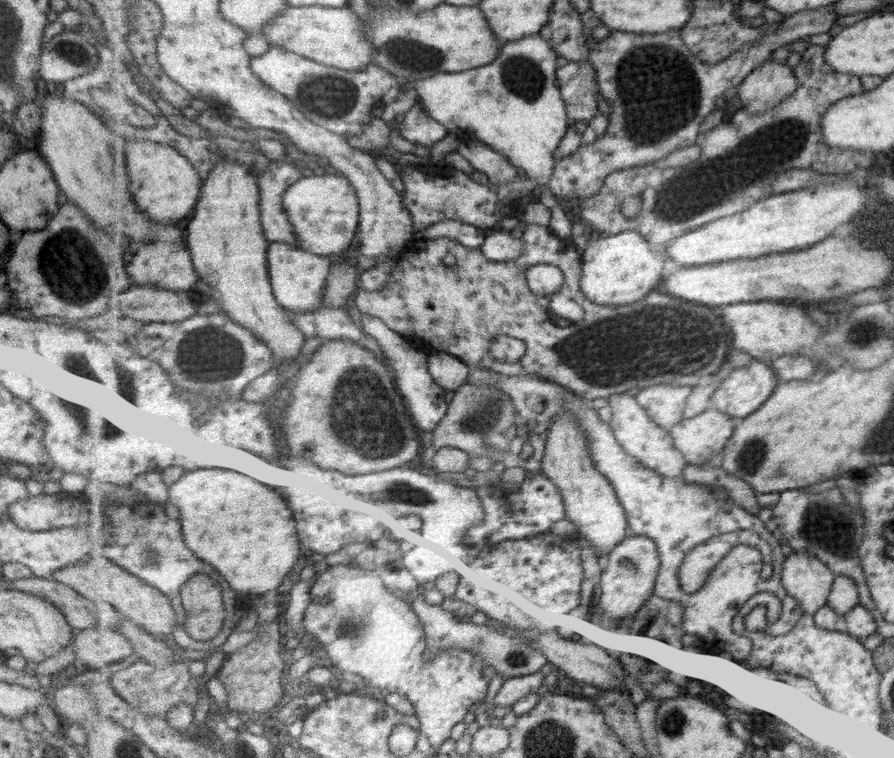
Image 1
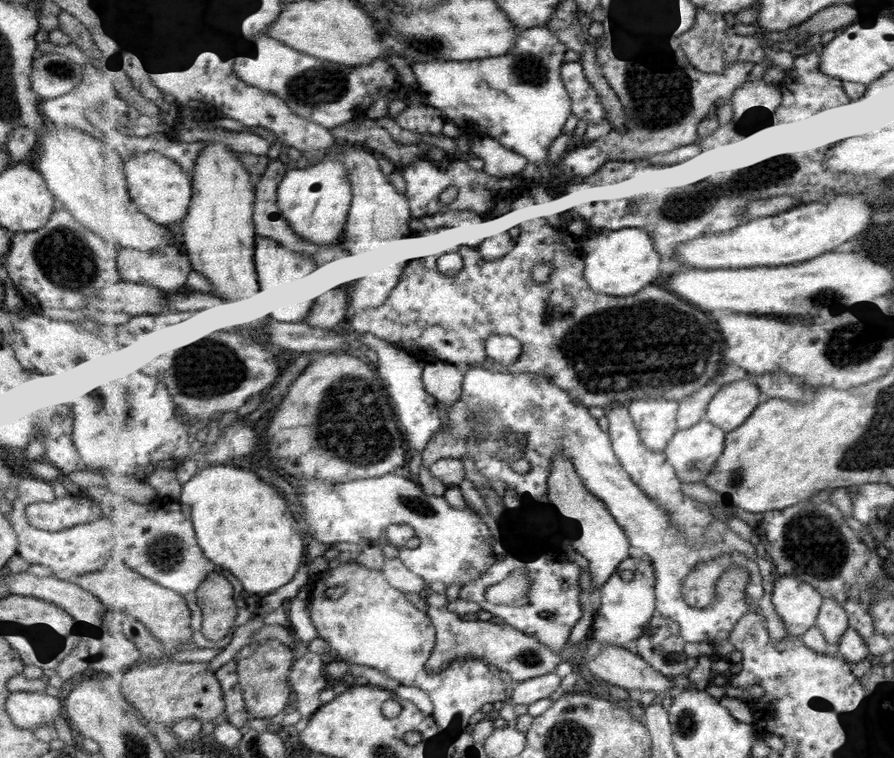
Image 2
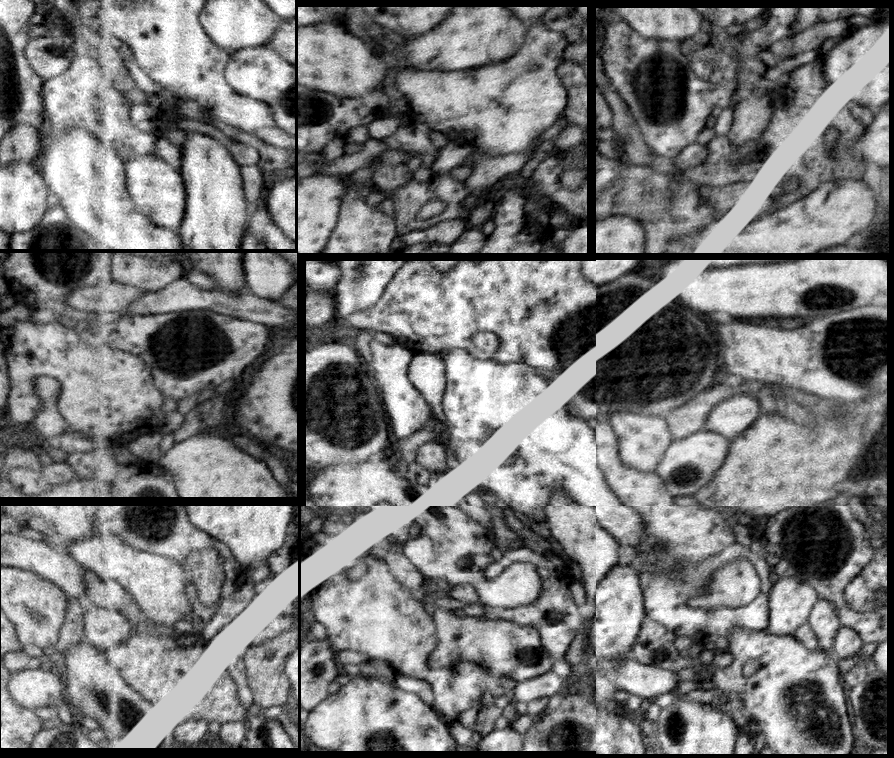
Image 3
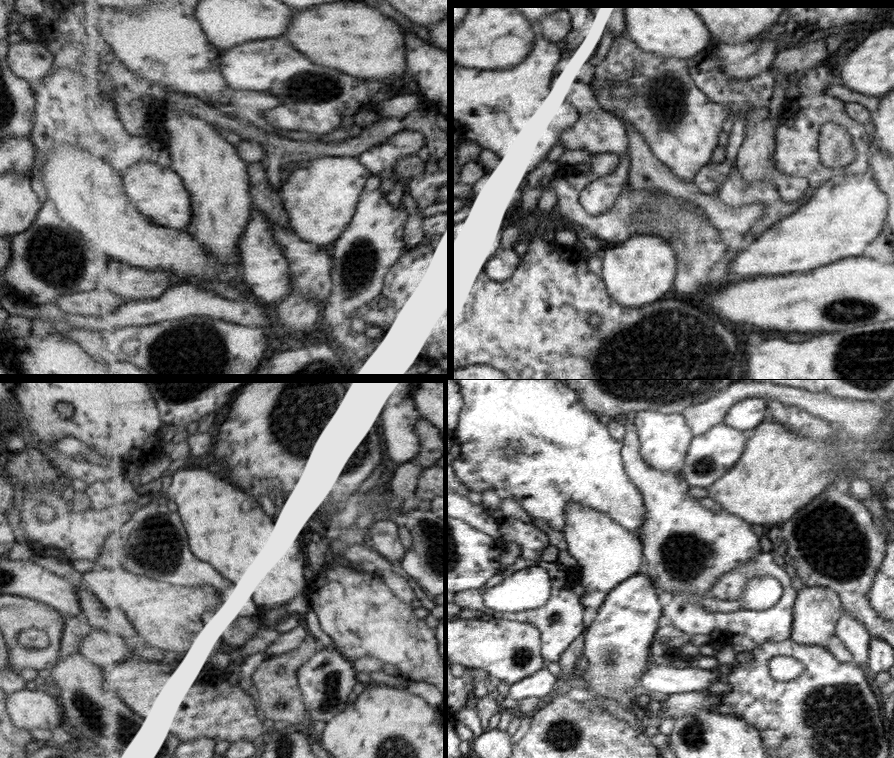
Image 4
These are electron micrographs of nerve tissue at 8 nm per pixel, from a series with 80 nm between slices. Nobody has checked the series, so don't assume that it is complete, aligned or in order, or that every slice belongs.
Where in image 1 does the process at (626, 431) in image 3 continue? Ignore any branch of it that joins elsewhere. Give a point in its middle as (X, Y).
(667, 403)

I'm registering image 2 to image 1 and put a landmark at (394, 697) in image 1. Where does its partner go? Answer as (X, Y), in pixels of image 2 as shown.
(407, 693)

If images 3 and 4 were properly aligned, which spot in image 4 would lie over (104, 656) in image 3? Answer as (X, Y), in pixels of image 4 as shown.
(102, 676)

